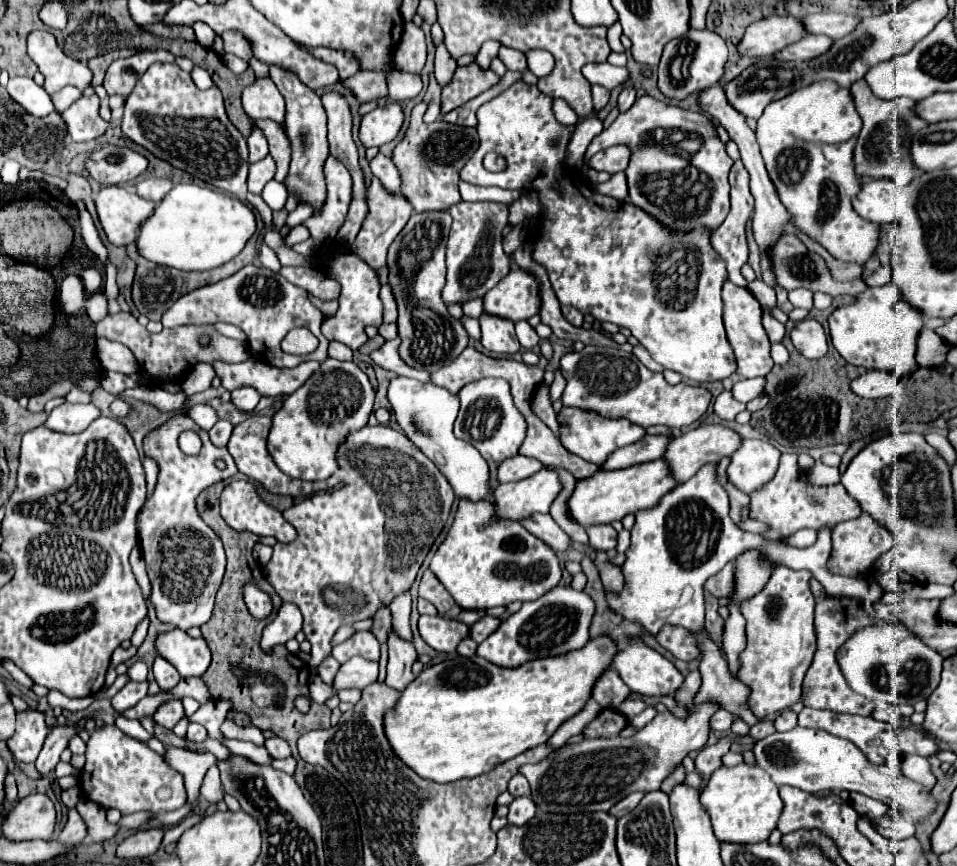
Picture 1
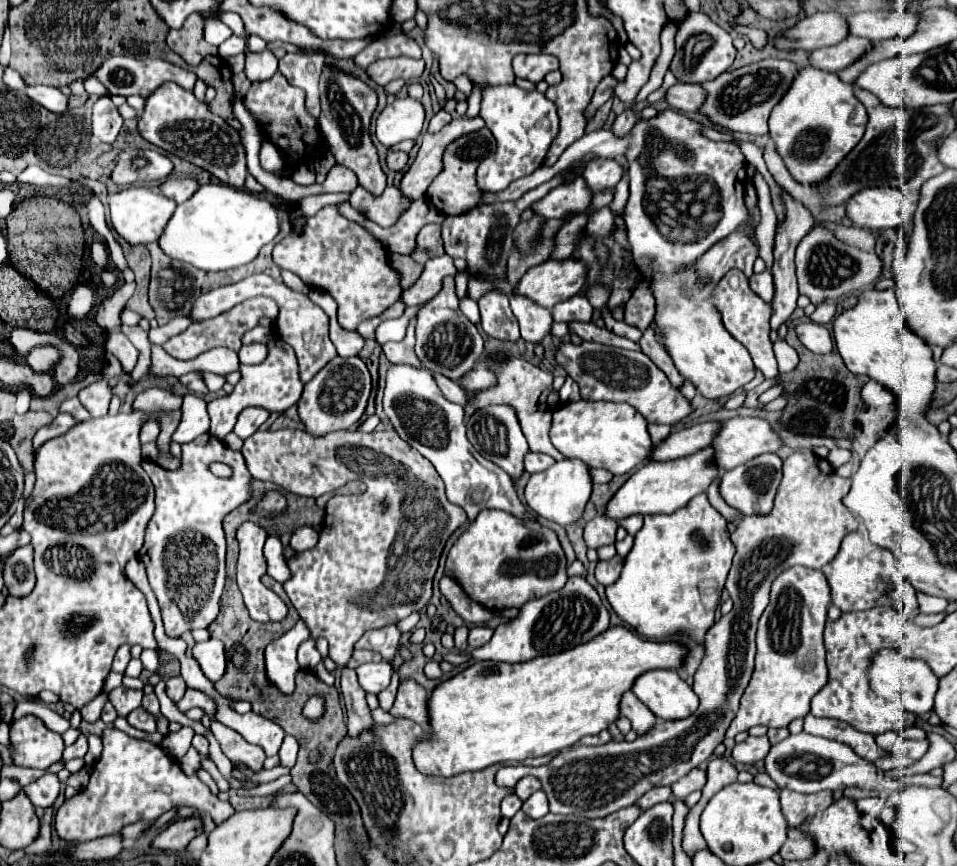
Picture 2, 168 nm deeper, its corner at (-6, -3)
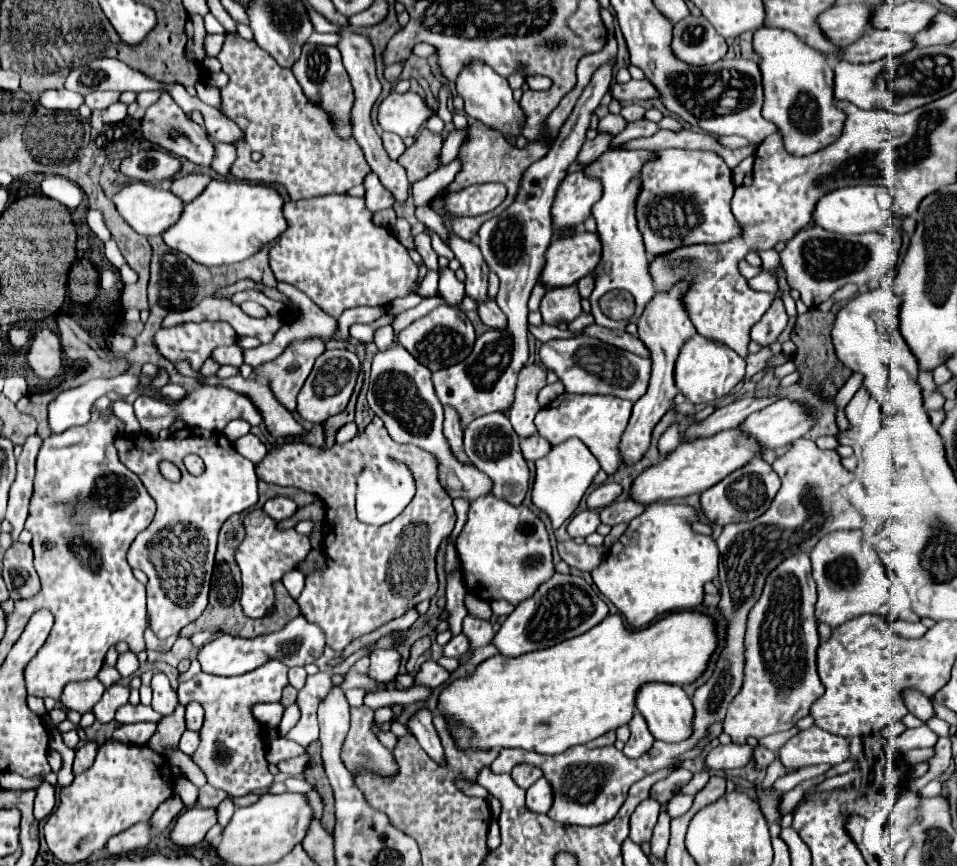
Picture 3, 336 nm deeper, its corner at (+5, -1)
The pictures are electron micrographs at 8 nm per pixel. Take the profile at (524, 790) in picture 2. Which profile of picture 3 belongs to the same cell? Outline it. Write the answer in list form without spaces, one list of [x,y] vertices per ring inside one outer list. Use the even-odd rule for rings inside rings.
[[[519,764],[519,766],[513,768],[511,776],[513,776],[513,780],[515,780],[521,788],[527,790],[531,784],[535,784],[535,782],[543,776],[543,772],[541,772],[541,768],[535,768],[535,766],[531,766],[531,764]]]

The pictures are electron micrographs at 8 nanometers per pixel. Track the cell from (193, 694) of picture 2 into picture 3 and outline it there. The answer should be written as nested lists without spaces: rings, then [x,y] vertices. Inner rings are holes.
[[[271,660],[265,666],[247,672],[243,676],[223,678],[199,672],[187,682],[179,684],[177,696],[184,706],[195,700],[205,708],[205,722],[201,728],[201,744],[193,754],[193,762],[199,764],[207,782],[213,788],[221,788],[231,796],[245,796],[249,792],[265,792],[273,784],[273,774],[267,768],[263,742],[263,726],[253,716],[251,706],[261,702],[279,702],[281,690],[287,686],[287,666],[279,660]]]

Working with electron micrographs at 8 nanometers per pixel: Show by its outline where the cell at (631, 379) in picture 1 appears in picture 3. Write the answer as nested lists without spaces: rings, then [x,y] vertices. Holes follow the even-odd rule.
[[[591,336],[549,340],[539,350],[545,368],[553,370],[563,382],[567,392],[577,394],[613,394],[625,400],[639,400],[647,392],[647,382],[651,374],[651,360],[637,354],[619,350]]]

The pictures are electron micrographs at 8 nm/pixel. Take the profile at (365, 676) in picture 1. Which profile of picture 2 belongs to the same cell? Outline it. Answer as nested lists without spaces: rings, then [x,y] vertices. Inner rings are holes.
[[[382,660],[378,664],[362,664],[356,668],[356,674],[358,674],[358,682],[364,692],[378,694],[390,684],[392,666],[386,660]]]

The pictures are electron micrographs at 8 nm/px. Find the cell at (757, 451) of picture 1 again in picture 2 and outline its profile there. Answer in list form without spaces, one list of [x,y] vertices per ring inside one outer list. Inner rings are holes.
[[[762,454],[742,466],[736,466],[734,470],[724,472],[720,482],[720,494],[730,506],[740,510],[744,516],[768,514],[772,510],[772,502],[774,502],[780,480],[782,480],[782,458],[778,454]]]

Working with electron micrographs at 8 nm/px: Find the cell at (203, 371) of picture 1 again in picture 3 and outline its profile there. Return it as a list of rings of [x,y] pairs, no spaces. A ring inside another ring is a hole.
[[[239,344],[231,346],[221,346],[213,352],[213,358],[219,364],[231,364],[231,366],[241,366],[243,364],[243,348]]]

